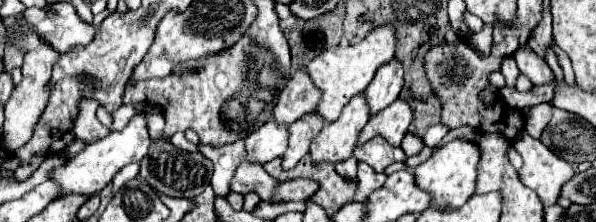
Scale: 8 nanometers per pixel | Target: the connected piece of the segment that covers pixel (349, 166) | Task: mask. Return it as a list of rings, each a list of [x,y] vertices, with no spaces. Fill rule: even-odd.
[[[351,156],[345,162],[337,162],[335,170],[337,170],[337,174],[341,174],[341,178],[353,178],[355,180],[355,176],[357,176],[357,158]]]

